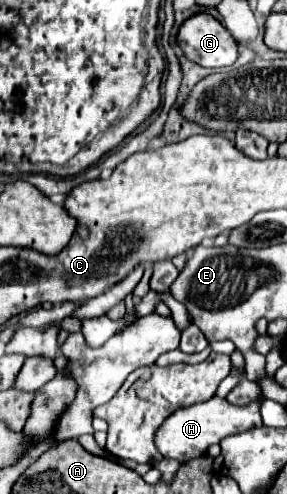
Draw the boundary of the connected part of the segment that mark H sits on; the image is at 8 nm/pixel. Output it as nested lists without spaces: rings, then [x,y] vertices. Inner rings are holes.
[[[211,397],[209,401],[203,401],[203,403],[185,407],[185,409],[177,409],[177,413],[173,413],[173,417],[167,417],[165,425],[157,429],[155,445],[163,457],[171,457],[181,463],[201,457],[205,455],[209,445],[219,443],[223,437],[261,427],[259,405],[261,403],[249,403],[245,407],[235,407],[235,405],[229,405],[225,399]]]

